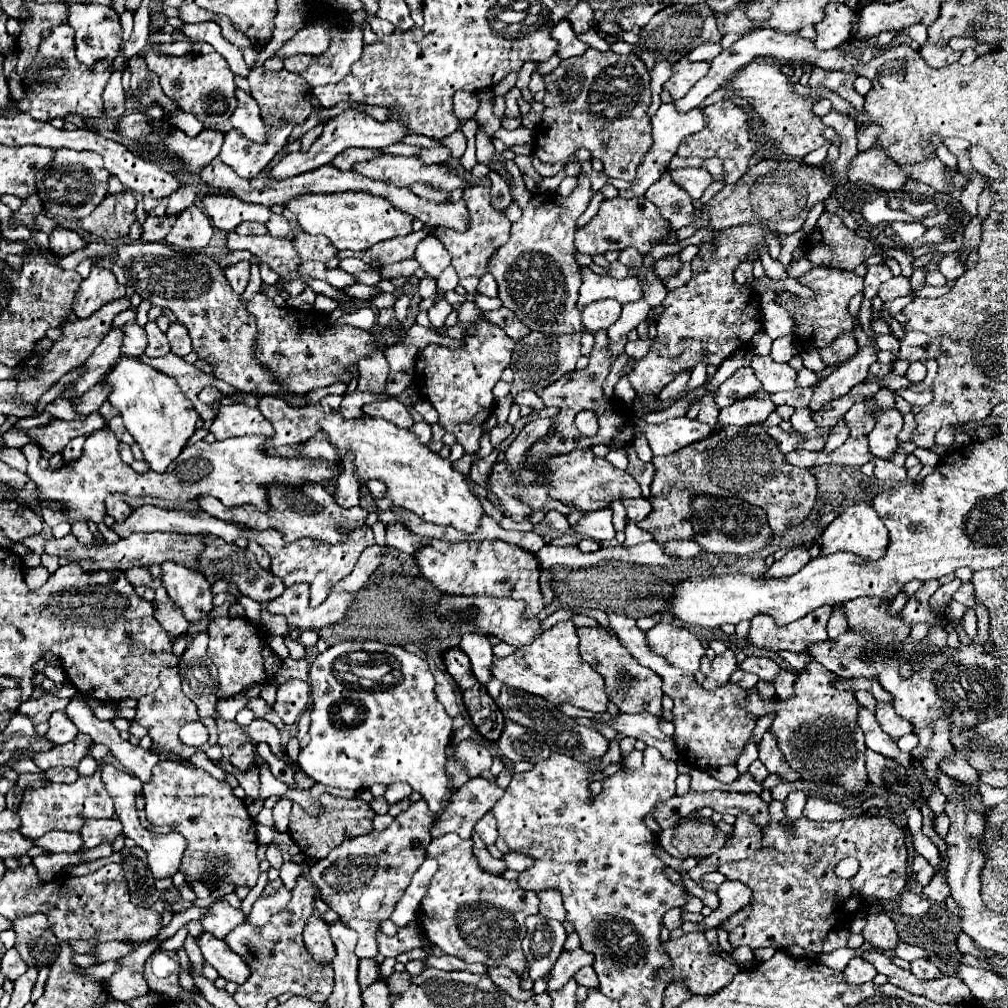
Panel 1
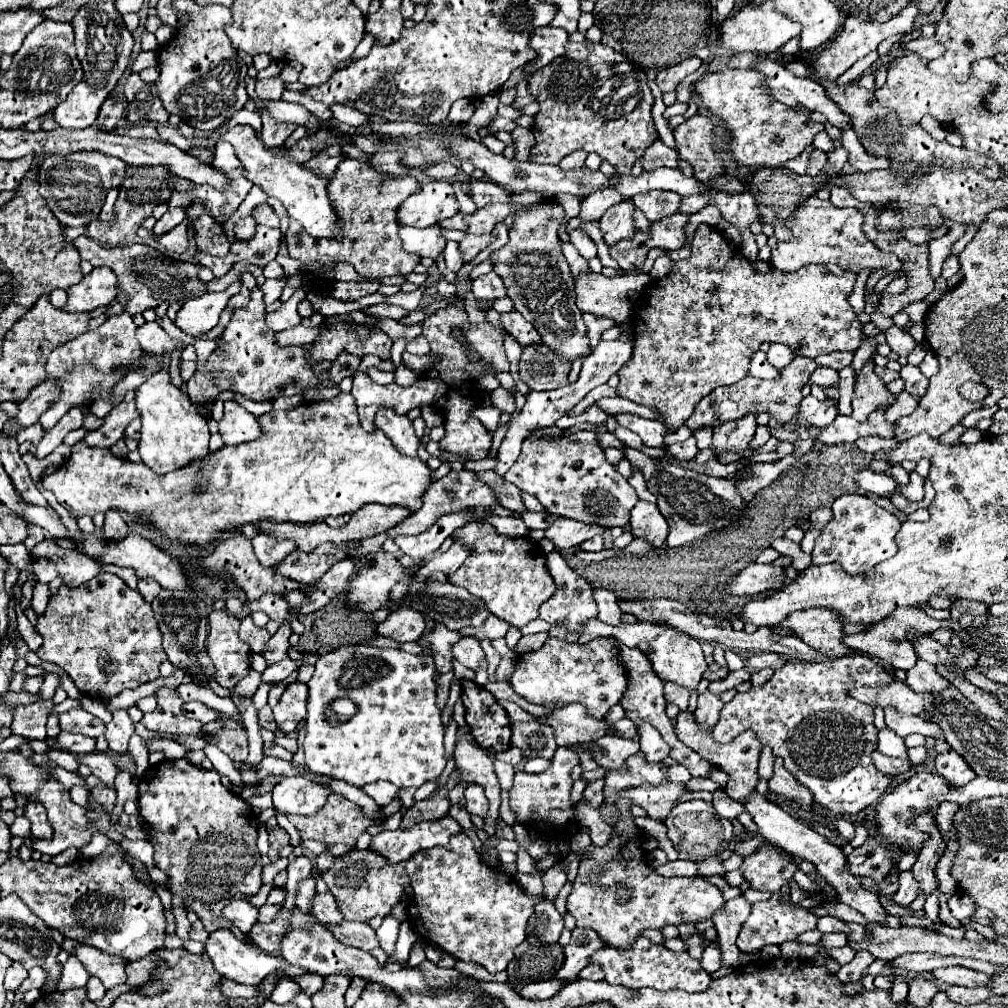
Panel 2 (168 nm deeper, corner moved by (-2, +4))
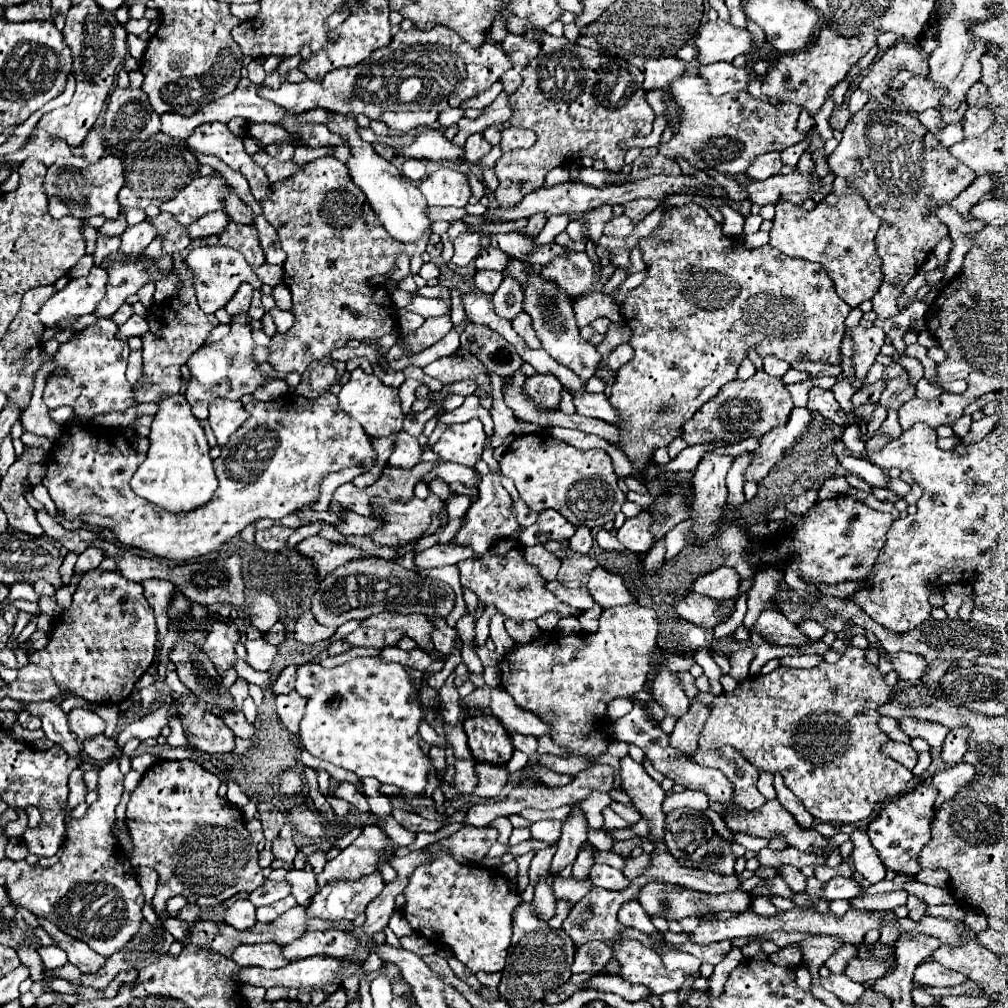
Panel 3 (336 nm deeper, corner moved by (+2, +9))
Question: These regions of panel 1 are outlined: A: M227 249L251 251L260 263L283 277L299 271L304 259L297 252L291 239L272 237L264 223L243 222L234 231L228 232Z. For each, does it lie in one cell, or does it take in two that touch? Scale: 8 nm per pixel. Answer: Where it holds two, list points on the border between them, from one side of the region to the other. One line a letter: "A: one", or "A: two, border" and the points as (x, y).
A: two, border (233, 232), (242, 235), (268, 234)

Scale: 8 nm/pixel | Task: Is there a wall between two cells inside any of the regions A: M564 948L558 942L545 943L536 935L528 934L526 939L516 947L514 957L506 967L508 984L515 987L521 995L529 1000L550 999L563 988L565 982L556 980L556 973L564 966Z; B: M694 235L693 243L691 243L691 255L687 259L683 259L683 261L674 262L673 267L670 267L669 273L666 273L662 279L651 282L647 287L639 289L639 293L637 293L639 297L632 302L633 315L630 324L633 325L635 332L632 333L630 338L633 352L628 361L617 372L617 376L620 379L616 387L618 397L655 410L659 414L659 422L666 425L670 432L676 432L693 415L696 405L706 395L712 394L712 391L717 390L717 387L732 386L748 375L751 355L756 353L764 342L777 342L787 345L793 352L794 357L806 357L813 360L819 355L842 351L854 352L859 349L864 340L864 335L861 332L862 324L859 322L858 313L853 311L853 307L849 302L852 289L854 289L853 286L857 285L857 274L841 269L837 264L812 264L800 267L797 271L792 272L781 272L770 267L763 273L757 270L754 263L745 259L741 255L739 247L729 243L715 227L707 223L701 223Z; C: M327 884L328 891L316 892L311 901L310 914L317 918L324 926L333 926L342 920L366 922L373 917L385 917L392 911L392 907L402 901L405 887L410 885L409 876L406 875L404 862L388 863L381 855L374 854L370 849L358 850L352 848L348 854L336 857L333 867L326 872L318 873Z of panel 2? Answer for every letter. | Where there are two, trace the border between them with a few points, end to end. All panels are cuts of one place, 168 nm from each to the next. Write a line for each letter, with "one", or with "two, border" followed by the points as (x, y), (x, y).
A: two, border (555, 978), (528, 982), (515, 987)
B: one
C: two, border (328, 889), (335, 899), (342, 919)

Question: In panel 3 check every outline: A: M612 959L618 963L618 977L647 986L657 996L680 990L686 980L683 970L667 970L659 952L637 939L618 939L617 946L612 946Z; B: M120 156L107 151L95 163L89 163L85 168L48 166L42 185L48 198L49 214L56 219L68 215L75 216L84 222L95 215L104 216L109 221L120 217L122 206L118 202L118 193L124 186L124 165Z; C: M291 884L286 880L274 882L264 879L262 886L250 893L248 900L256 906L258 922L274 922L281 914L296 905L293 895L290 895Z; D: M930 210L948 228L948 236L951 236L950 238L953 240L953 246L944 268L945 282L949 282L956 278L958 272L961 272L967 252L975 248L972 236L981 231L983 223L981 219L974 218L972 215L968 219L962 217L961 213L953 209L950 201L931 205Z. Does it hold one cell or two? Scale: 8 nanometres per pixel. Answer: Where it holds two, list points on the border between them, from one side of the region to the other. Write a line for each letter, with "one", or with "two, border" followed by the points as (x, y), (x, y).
A: one
B: one
C: two, border (289, 895), (285, 895), (270, 904), (258, 905), (256, 907)
D: one

